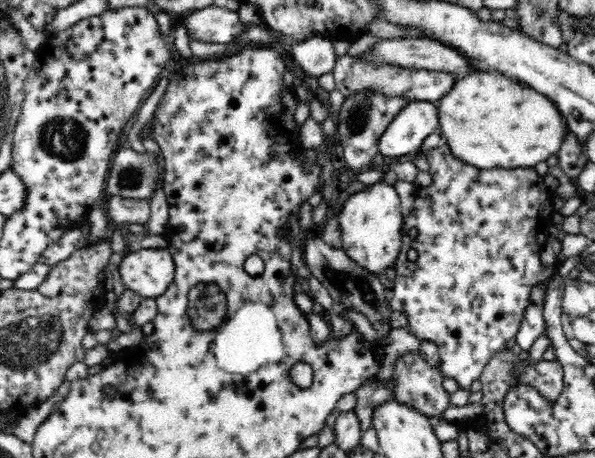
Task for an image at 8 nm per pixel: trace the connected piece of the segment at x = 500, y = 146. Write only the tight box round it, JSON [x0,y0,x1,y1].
[437,73,569,169]

